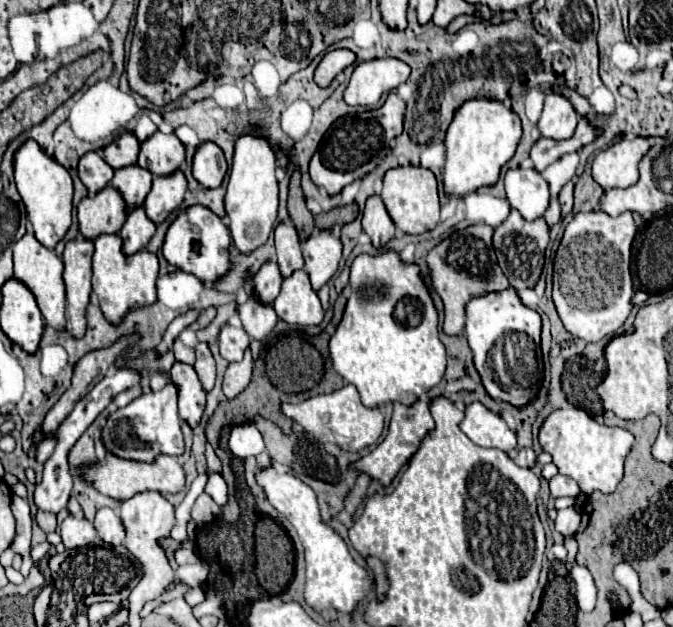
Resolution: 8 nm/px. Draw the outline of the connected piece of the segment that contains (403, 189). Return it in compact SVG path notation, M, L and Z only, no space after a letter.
M398 166L390 168L384 174L384 190L382 200L388 208L394 224L406 234L422 234L436 228L440 220L440 198L438 198L438 182L432 170L422 166Z

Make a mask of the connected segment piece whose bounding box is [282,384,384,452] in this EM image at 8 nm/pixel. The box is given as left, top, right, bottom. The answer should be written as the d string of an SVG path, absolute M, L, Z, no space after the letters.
M346 384L330 394L312 396L298 404L282 404L282 410L292 420L300 422L304 426L304 430L308 434L312 434L314 438L328 440L328 442L332 442L344 450L352 450L352 452L372 446L380 438L382 426L384 426L384 416L380 412L380 408L364 408L364 404L360 404L358 390L352 384Z

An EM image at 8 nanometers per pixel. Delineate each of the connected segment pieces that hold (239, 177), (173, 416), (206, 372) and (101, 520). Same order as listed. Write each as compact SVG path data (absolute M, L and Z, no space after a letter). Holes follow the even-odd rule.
M242 134L234 146L232 172L228 180L228 192L224 198L226 216L230 218L230 234L240 254L252 254L268 240L278 212L278 180L276 180L276 156L264 136Z
M160 372L166 378L166 386L158 392L148 390L144 394L140 394L140 398L134 398L128 406L112 412L106 420L106 426L102 428L104 434L104 446L110 452L116 452L116 456L120 458L128 458L128 460L142 460L142 462L152 462L154 456L158 454L170 454L170 456L180 456L184 452L184 438L182 438L182 430L180 430L180 416L178 416L178 392L176 392L176 384L172 384L172 378L168 376L168 372ZM132 442L140 442L144 446L140 448L128 448L126 444Z
M198 342L196 344L194 370L198 372L202 388L204 390L212 390L214 378L216 378L216 366L214 366L214 358L212 358L212 352L210 352L210 348L208 348L206 342Z
M100 508L96 512L94 528L98 530L100 538L112 548L124 542L124 526L120 524L120 516L112 508Z

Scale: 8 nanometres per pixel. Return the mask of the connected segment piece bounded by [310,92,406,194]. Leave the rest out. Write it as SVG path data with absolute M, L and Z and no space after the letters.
M390 92L380 108L350 114L336 120L336 124L328 128L324 140L320 142L318 150L310 160L310 176L314 184L322 186L328 194L338 194L344 186L348 186L356 178L372 172L390 150L394 138L402 132L404 108L406 108L404 100L396 92Z

